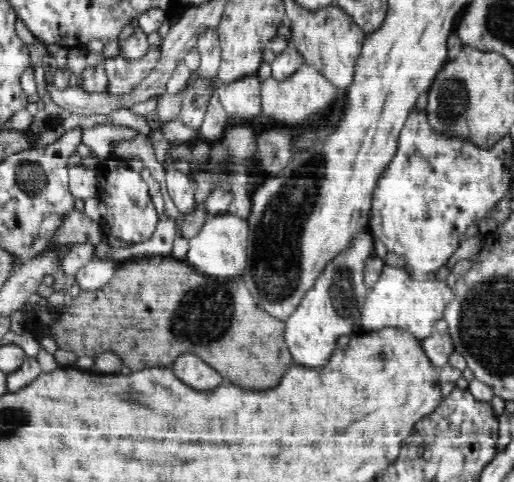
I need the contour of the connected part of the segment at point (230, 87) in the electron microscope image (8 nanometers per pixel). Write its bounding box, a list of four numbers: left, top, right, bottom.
[218,76,261,120]

